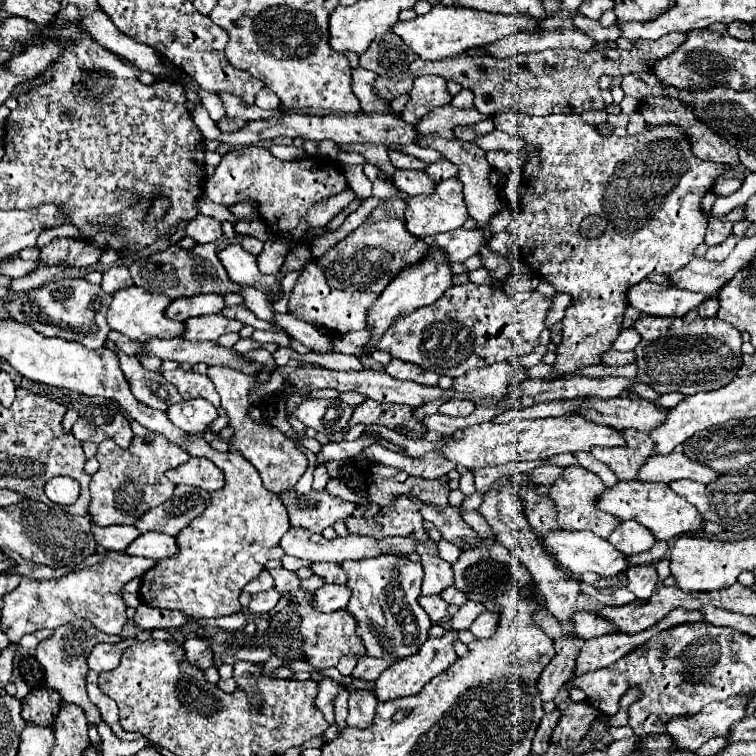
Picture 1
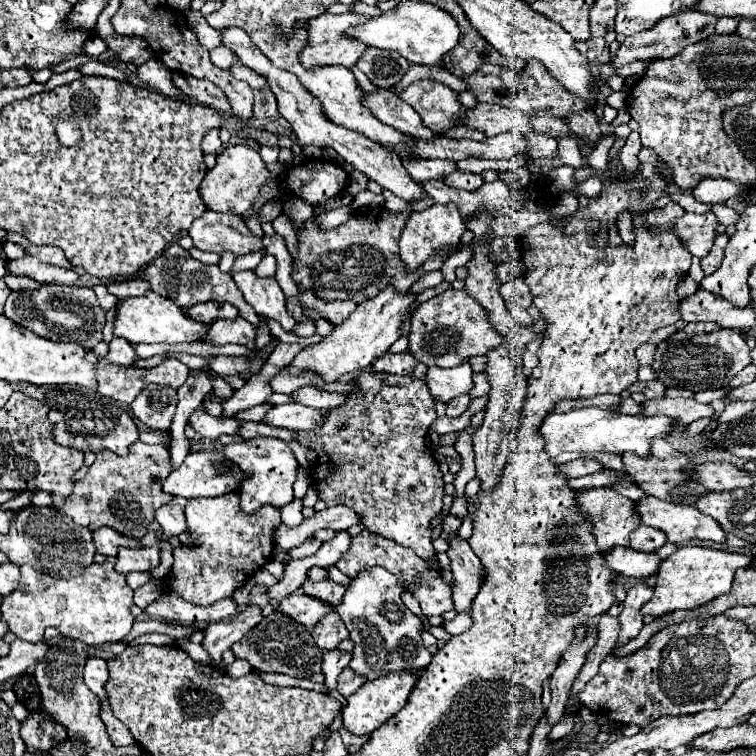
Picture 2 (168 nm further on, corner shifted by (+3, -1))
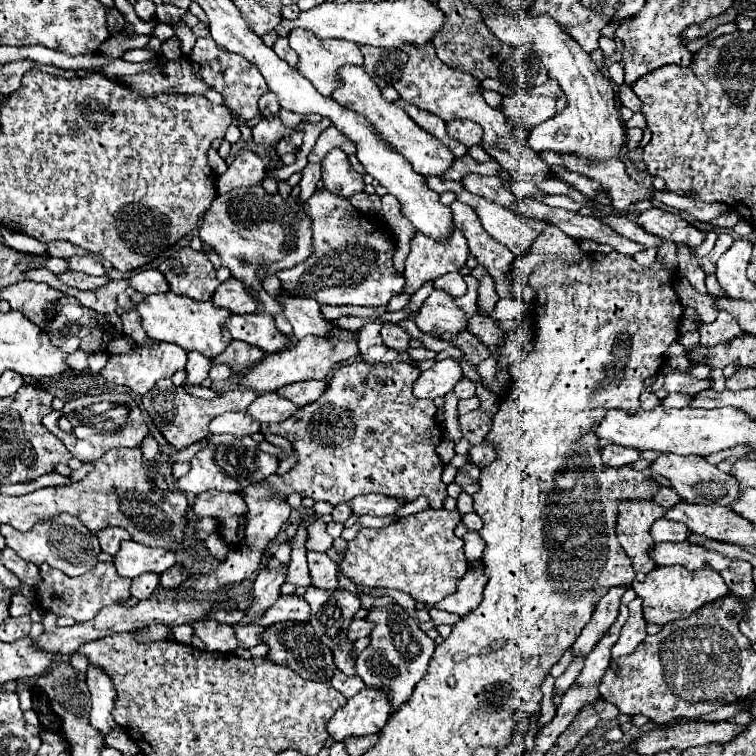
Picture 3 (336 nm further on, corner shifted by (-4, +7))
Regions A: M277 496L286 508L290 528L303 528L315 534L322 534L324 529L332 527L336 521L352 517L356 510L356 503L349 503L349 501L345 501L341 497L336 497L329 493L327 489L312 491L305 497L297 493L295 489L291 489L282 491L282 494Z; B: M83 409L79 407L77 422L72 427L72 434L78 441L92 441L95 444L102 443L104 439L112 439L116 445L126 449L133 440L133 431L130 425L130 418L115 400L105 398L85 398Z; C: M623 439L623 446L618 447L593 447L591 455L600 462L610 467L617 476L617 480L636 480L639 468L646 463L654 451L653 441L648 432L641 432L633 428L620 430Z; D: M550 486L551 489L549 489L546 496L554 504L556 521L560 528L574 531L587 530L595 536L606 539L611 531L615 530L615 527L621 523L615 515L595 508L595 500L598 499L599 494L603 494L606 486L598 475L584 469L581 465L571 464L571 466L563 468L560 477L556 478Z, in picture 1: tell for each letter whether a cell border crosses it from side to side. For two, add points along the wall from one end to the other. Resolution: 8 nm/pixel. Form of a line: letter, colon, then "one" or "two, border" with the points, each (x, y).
A: one
B: one
C: one
D: one

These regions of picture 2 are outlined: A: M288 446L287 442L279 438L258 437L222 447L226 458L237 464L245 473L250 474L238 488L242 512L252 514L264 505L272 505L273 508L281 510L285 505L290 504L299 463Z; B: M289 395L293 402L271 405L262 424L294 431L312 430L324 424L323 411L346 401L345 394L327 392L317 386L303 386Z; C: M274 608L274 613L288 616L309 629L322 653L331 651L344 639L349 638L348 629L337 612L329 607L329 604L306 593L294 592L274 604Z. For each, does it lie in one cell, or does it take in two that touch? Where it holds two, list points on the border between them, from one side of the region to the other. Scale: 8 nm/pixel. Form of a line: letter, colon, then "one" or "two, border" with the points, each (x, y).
A: one
B: two, border (293, 402), (310, 405), (322, 411)
C: two, border (334, 610), (321, 619), (309, 629)

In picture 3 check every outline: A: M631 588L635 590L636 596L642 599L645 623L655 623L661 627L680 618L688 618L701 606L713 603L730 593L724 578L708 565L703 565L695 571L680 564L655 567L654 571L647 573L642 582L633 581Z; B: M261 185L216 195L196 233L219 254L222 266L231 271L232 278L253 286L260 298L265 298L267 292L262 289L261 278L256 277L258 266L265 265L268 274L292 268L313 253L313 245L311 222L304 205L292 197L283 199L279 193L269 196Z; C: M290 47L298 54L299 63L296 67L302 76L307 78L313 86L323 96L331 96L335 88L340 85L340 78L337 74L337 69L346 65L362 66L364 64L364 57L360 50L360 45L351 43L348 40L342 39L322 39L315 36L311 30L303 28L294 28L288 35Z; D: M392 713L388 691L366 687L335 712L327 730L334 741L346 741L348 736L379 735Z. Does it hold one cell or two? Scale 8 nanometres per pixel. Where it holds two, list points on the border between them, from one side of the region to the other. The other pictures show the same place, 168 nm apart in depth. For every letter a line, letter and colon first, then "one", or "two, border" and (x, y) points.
A: one
B: one
C: one
D: one

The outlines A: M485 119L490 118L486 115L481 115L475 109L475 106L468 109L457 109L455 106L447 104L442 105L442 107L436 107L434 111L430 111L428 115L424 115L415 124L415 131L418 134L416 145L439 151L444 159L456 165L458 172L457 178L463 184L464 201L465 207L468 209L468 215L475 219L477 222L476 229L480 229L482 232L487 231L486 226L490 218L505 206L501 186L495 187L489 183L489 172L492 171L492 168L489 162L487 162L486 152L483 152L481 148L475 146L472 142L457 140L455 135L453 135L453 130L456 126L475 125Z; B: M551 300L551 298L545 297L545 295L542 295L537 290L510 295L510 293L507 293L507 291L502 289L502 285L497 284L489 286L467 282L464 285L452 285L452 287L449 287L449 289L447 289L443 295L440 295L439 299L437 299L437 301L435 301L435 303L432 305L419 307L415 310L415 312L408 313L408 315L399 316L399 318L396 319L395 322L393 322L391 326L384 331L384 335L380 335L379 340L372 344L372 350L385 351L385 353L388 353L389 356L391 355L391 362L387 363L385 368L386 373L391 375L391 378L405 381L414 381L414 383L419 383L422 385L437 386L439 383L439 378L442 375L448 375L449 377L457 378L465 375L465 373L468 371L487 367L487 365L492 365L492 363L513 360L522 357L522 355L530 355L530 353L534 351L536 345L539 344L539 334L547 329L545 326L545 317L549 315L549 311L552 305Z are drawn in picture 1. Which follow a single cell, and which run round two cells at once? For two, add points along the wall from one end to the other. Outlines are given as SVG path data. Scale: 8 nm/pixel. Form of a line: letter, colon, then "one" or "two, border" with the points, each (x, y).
A: one
B: two, border (392, 359), (398, 358), (421, 366), (426, 370), (437, 372), (440, 375)

